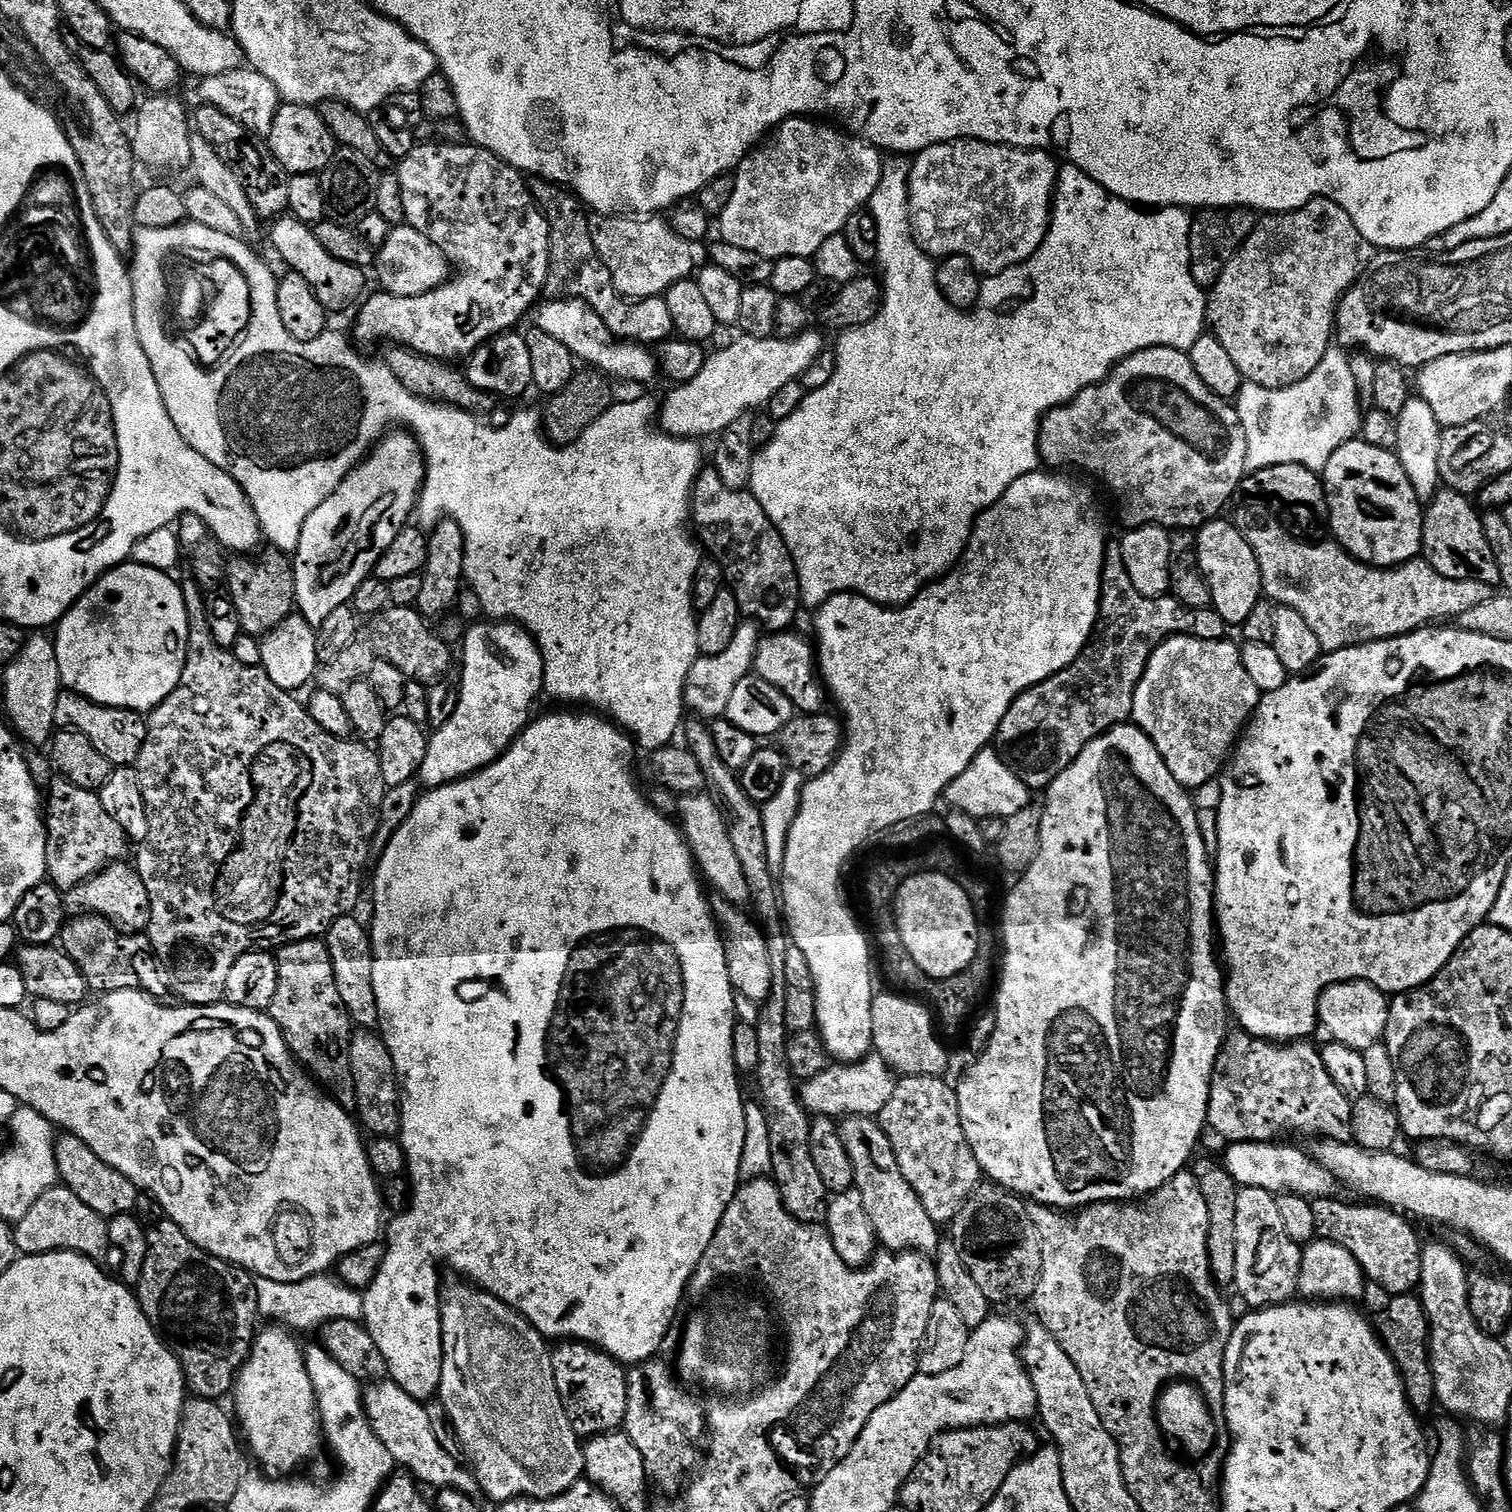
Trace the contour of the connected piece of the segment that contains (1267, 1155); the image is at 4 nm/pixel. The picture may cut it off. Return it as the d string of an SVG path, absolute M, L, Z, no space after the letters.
M1242 1142L1227 1145L1222 1164L1240 1188L1261 1188L1273 1194L1290 1194L1313 1200L1330 1200L1341 1195L1340 1181L1330 1174L1330 1170L1312 1159L1307 1151L1302 1152L1288 1142Z

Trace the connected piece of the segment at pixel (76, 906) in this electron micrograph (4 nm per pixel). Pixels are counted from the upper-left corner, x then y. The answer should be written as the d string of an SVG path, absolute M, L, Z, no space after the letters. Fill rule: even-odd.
M113 862L103 872L92 876L76 888L63 893L64 907L72 914L102 916L121 929L132 934L140 934L150 922L150 894L142 882L140 873L128 862Z

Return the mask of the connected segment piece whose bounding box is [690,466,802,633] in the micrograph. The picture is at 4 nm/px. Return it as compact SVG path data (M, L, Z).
M705 467L692 488L690 524L703 551L711 559L716 560L724 571L727 587L732 589L734 598L738 598L741 617L751 618L761 629L769 633L789 631L795 625L792 623L795 622L796 615L802 612L798 574L782 534L774 526L774 522L770 522L758 498L752 495L751 491L731 489L719 477L715 467Z

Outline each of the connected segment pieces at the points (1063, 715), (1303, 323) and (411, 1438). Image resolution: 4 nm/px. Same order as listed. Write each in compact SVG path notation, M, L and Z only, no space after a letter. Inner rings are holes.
M1080 656L1070 666L1066 666L1066 670L1054 674L1041 684L1027 688L1012 703L1010 710L1006 710L1006 718L1002 718L998 726L994 748L1029 790L1046 790L1052 785L1054 778L1058 778L1058 774L1062 774L1062 770L1066 770L1066 766L1070 766L1074 758L1078 758L1078 754L1086 750L1093 738L1132 720L1134 694L1139 681L1139 675L1133 680L1123 680L1118 674L1098 670L1096 656Z
M1312 200L1293 212L1265 215L1257 219L1256 229L1207 293L1207 327L1230 354L1245 381L1270 389L1292 387L1322 363L1334 340L1336 305L1366 271L1373 255L1372 244L1358 234L1350 214L1333 200Z
M372 1382L363 1389L364 1412L368 1416L368 1425L378 1434L382 1446L390 1450L393 1461L409 1473L425 1487L433 1489L454 1488L471 1496L479 1493L479 1484L475 1473L469 1467L463 1466L443 1448L435 1430L434 1424L421 1401L416 1400L402 1386L391 1382Z

